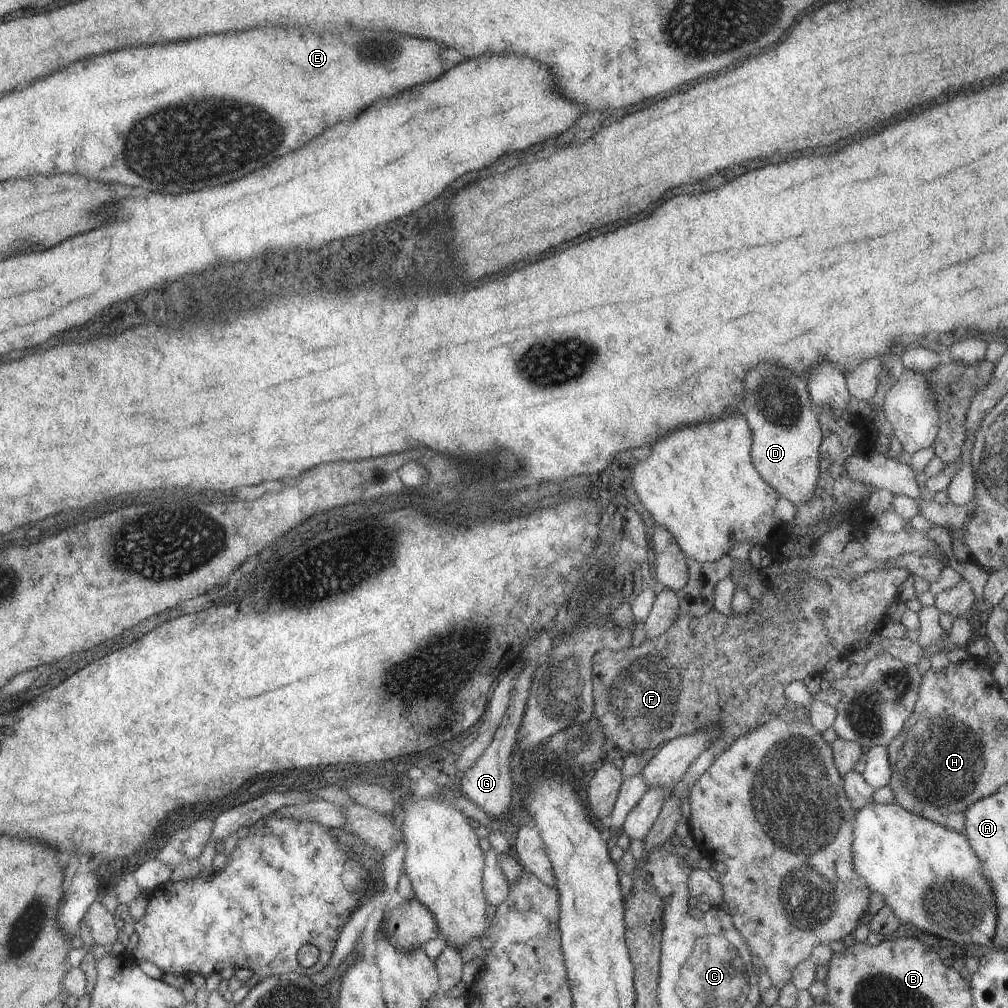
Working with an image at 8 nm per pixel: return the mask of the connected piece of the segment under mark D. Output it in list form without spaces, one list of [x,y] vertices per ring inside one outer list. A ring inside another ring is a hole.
[[[759,364],[751,372],[747,372],[741,398],[741,411],[752,434],[750,457],[755,470],[780,497],[786,498],[795,506],[806,503],[813,496],[820,473],[818,460],[822,432],[806,381],[805,378],[795,376],[792,372],[777,368],[773,364]]]

